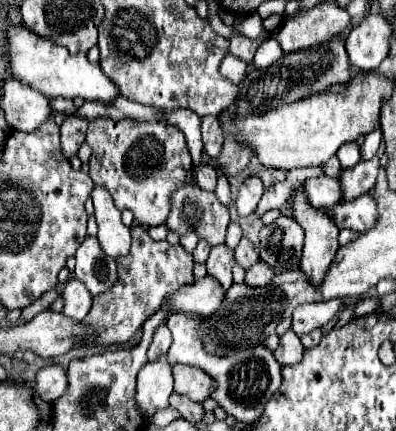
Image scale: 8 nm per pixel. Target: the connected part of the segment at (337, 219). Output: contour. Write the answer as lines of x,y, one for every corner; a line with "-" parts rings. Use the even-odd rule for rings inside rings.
370,195
358,197
354,201
342,201
330,209
324,209
338,229
364,231
372,221
376,221
376,203

